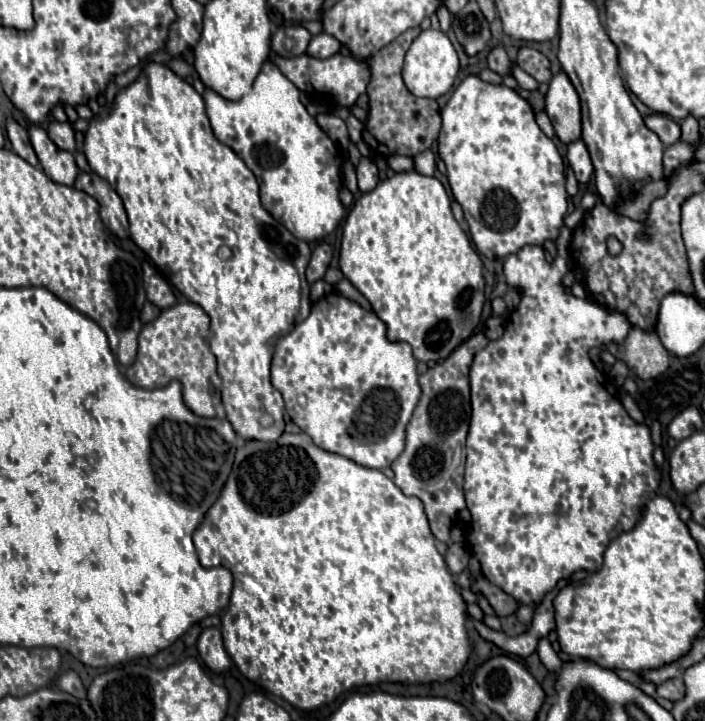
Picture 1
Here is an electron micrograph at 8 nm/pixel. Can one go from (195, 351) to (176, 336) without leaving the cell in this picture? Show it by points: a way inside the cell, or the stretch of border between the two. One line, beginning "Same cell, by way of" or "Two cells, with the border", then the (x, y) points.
Same cell, by way of (185, 342)

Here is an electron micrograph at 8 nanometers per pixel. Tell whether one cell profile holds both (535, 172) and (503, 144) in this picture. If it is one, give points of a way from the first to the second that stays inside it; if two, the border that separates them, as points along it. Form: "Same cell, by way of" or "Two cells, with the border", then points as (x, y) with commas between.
Same cell, by way of (524, 156)

